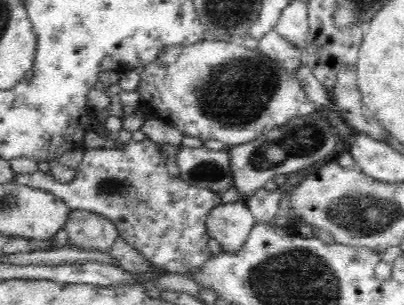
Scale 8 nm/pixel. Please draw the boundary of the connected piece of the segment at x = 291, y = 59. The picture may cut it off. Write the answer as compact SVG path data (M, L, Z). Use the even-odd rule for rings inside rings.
M276 30L264 33L258 39L258 47L264 55L276 60L284 69L290 72L296 70L302 60L301 48L286 41Z

